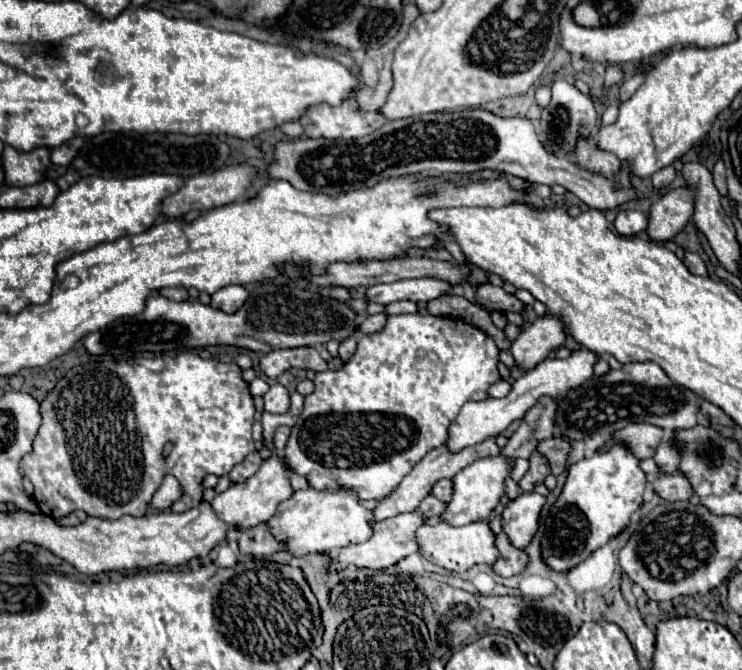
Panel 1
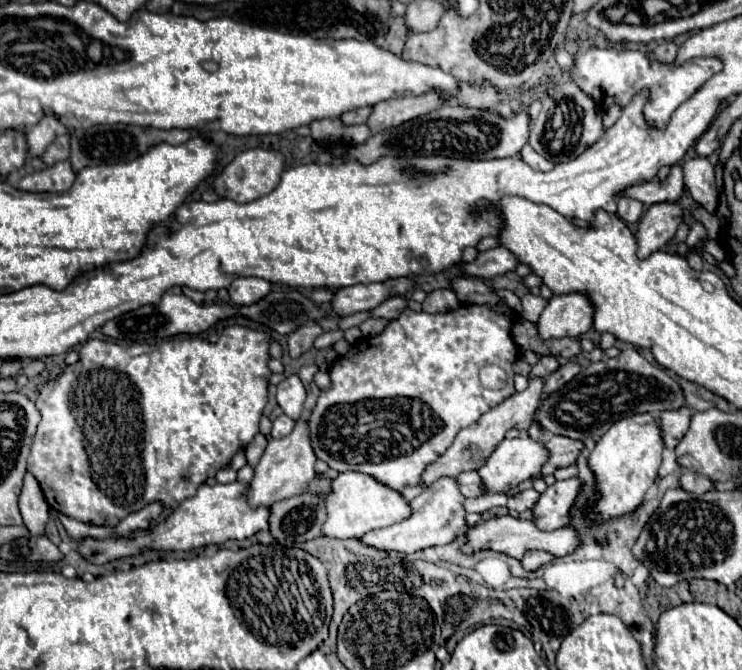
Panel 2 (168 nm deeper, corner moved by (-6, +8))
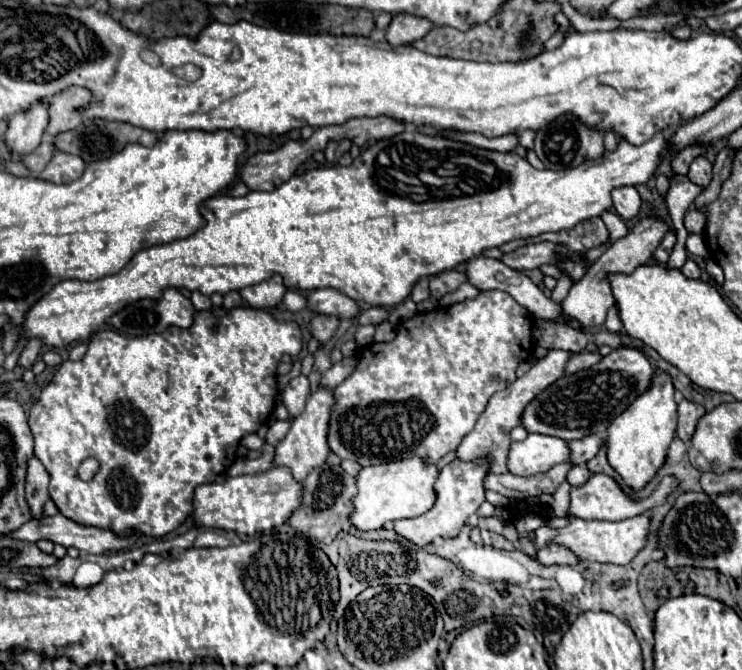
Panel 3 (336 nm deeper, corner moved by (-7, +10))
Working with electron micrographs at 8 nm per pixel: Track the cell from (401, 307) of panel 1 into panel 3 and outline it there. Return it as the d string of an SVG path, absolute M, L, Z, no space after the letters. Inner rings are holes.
M370 307L370 309L364 309L364 311L358 315L358 323L360 323L360 325L368 325L368 323L378 325L378 323L386 321L386 317L388 317L388 311L386 311L386 309Z

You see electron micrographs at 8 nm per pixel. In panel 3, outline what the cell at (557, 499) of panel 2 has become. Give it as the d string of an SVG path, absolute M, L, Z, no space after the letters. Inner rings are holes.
M592 475L586 485L582 485L582 487L572 487L572 493L570 493L572 501L570 501L568 513L570 513L572 517L580 517L580 519L624 521L624 519L642 515L642 513L646 513L648 509L652 509L652 507L656 507L656 505L666 503L668 495L670 495L676 487L678 487L678 479L672 477L672 475L666 475L666 477L660 481L660 485L652 491L650 497L636 501L636 499L632 499L628 493L624 493L622 487L620 487L612 477L608 477L608 475Z

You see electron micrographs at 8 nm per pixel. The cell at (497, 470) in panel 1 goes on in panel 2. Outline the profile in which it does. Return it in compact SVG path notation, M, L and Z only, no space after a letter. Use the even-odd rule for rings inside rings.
M521 435L517 439L503 439L491 457L477 469L481 477L481 489L485 493L509 493L513 487L517 487L521 481L535 477L541 471L541 465L547 461L547 449L543 443L533 441L529 435Z

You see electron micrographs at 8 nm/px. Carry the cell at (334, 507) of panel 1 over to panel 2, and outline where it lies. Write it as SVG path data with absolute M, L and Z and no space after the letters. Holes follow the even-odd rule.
M347 471L339 473L331 481L331 491L323 499L325 511L327 511L327 521L323 525L323 535L331 539L351 539L351 537L361 537L373 529L389 527L391 523L397 523L399 519L405 519L411 515L409 503L393 489L383 487L381 483L375 483L369 475Z

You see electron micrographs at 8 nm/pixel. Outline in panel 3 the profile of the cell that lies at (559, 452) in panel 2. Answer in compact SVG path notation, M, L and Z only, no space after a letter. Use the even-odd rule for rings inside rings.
M588 435L588 437L584 437L584 439L576 439L576 441L568 443L570 449L572 449L570 461L572 461L574 465L584 465L586 461L590 461L590 459L598 453L598 449L602 447L602 443L604 443L604 441L602 441L598 435Z

